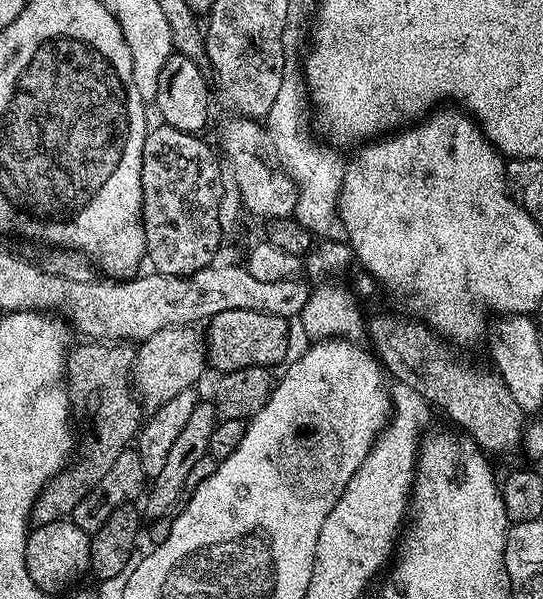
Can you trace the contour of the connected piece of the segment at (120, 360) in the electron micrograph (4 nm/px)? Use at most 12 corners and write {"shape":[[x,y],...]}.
{"shape":[[87,340],[66,360],[90,408],[86,457],[36,499],[35,526],[69,518],[144,421],[130,343]]}

